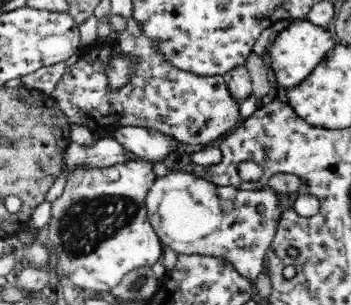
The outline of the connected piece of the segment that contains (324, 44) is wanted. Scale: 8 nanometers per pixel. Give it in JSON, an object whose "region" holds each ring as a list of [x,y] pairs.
{"region":[[[307,18],[294,19],[286,28],[277,33],[268,49],[267,54],[271,60],[270,70],[275,74],[279,84],[284,88],[292,88],[307,78],[335,45],[332,34],[322,26],[310,22]]]}

